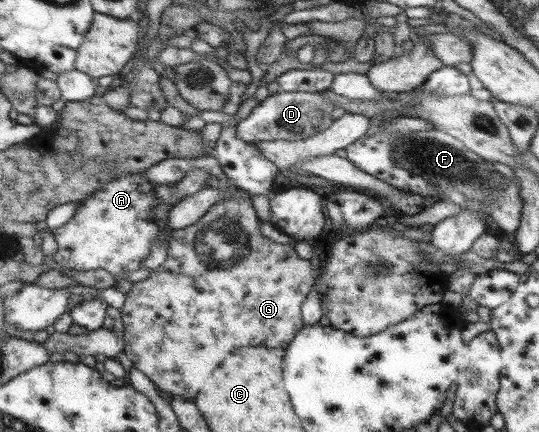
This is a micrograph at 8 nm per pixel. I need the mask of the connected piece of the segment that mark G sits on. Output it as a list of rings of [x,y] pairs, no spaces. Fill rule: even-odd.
[[[210,154],[202,155],[200,157],[192,157],[188,159],[183,158],[169,158],[161,160],[147,169],[142,171],[142,176],[148,180],[148,182],[154,182],[154,184],[167,184],[169,181],[179,180],[184,178],[184,175],[188,170],[204,170],[208,174],[208,183],[205,188],[214,188],[218,190],[220,194],[226,194],[226,199],[218,199],[214,201],[210,208],[202,215],[194,224],[172,231],[168,235],[167,250],[164,262],[160,266],[156,266],[150,271],[150,274],[146,279],[132,282],[130,289],[126,292],[125,299],[122,307],[119,309],[120,318],[124,326],[123,340],[123,354],[132,362],[133,368],[138,370],[146,379],[150,381],[150,384],[154,384],[158,391],[168,393],[172,397],[179,397],[183,400],[193,401],[200,388],[203,386],[205,381],[208,379],[211,373],[223,362],[224,358],[229,356],[232,351],[236,351],[240,348],[245,347],[263,347],[263,348],[278,348],[286,349],[288,344],[293,341],[294,336],[302,328],[304,322],[302,322],[301,304],[306,298],[312,284],[314,284],[314,278],[318,276],[319,269],[312,269],[310,262],[296,256],[293,245],[294,241],[287,242],[285,244],[276,243],[267,237],[264,237],[258,230],[260,221],[252,209],[252,196],[247,192],[241,191],[240,189],[232,185],[232,181],[224,175],[216,157],[212,157]]]

